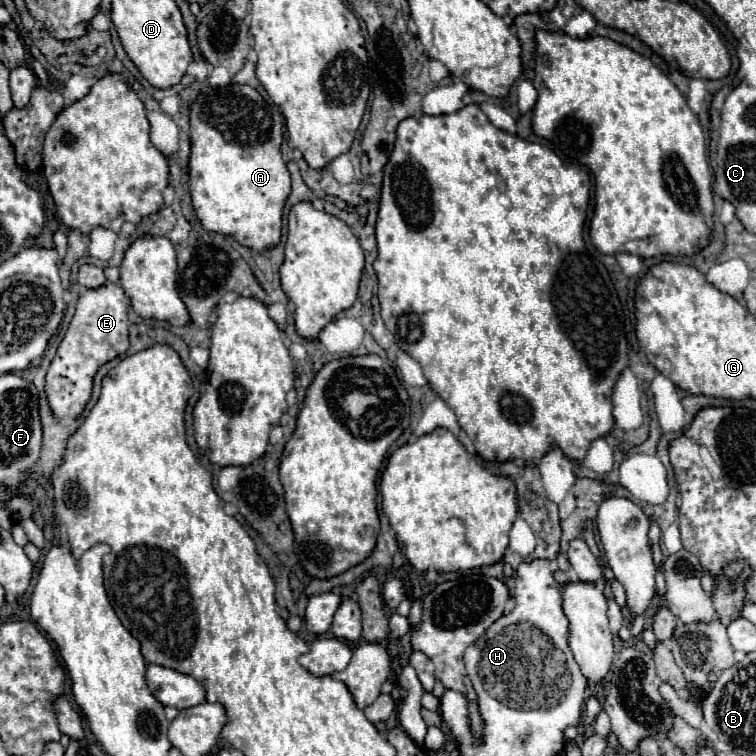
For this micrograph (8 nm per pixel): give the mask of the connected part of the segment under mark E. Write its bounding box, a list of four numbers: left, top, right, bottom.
[47,282,129,418]

